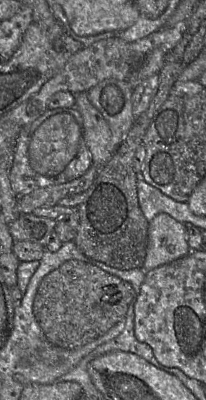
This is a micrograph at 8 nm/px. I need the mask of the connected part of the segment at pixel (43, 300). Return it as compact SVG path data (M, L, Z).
M72 259L42 279L34 299L33 312L51 344L72 350L102 336L125 319L133 297L134 289L129 282L96 265Z

